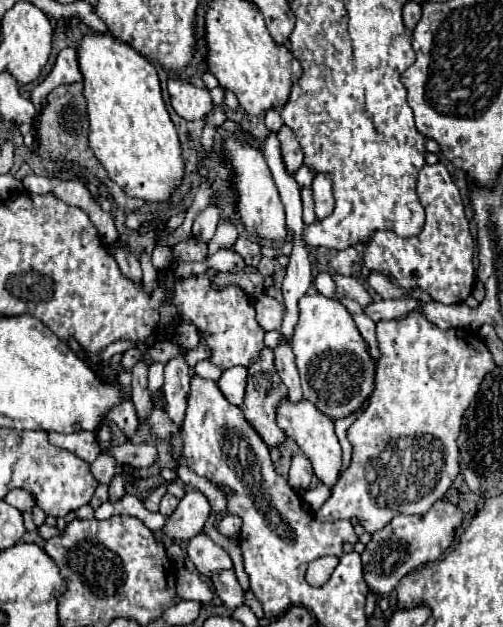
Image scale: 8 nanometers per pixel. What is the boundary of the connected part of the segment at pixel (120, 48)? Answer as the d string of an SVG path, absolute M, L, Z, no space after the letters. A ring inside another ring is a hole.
M85 33L77 45L79 71L83 75L83 97L89 115L89 147L101 165L129 197L145 199L147 203L165 201L183 177L183 157L177 131L167 113L157 69L129 43L111 37L109 33Z

